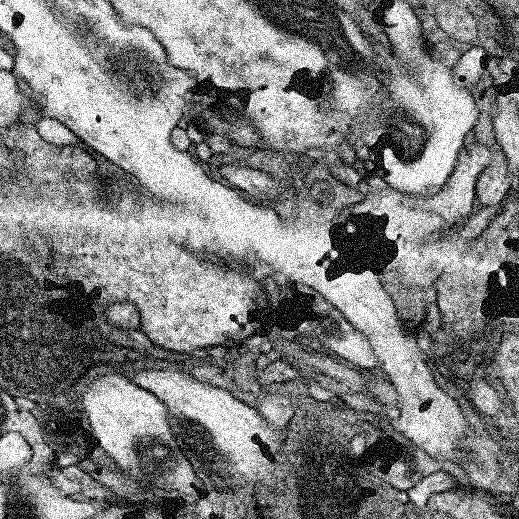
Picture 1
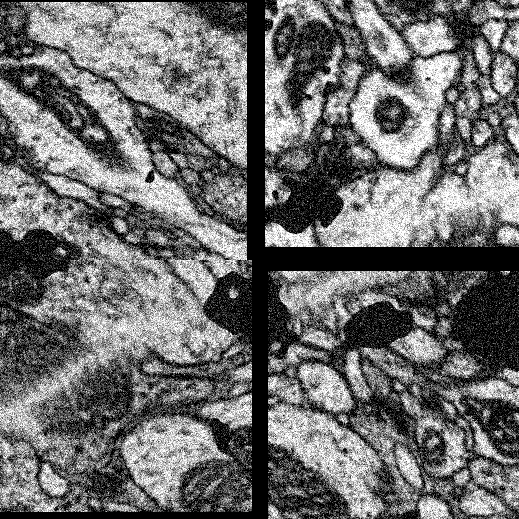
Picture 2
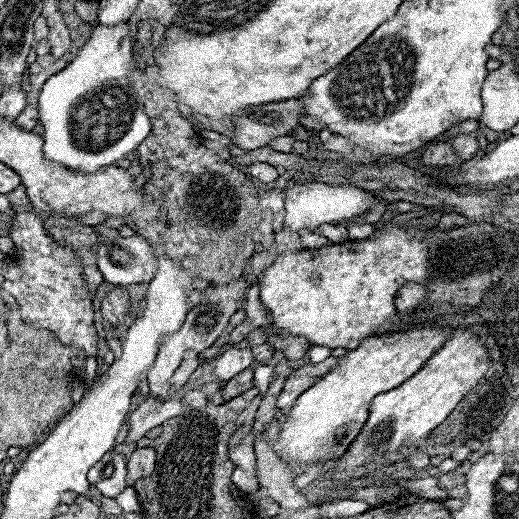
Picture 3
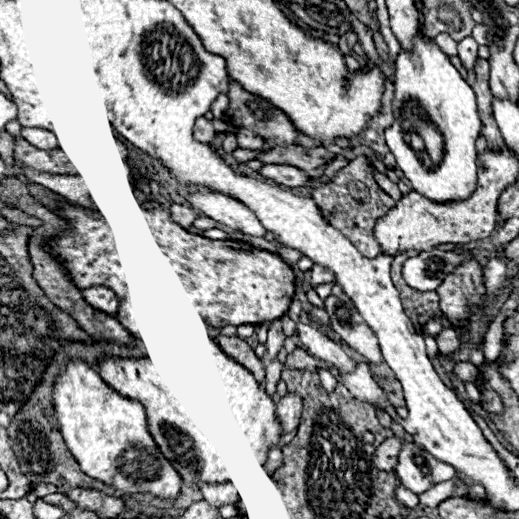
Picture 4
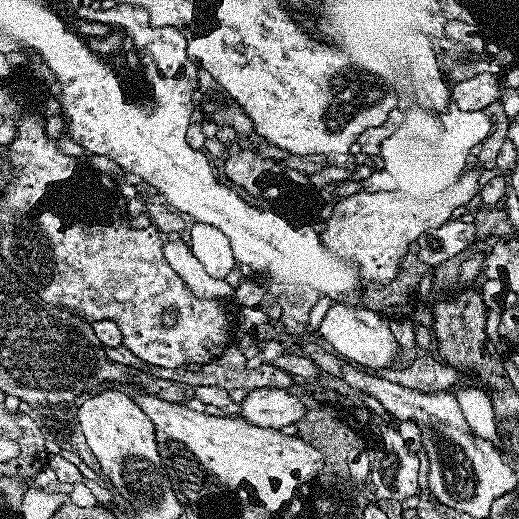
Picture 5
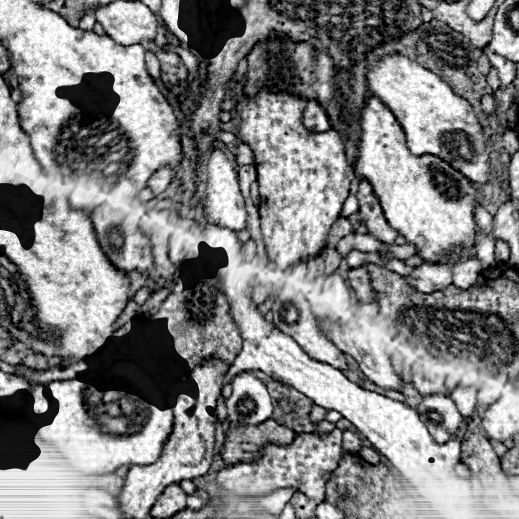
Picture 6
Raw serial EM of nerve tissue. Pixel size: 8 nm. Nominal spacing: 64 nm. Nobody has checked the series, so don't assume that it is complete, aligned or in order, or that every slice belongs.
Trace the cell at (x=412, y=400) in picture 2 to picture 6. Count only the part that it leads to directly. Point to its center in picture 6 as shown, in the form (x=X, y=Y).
(x=441, y=416)

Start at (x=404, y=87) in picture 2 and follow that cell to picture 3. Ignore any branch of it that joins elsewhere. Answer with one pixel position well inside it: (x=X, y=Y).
(x=107, y=59)

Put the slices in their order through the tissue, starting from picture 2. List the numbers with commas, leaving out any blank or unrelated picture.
2, 5, 1, 4, 6, 3

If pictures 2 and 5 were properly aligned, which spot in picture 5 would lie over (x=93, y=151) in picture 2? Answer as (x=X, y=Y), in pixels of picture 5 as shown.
(x=139, y=125)

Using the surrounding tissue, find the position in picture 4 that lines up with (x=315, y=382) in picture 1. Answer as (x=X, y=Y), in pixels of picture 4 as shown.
(x=328, y=373)

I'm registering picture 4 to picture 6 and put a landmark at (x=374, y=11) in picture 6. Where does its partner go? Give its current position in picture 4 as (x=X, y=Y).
(x=0, y=345)

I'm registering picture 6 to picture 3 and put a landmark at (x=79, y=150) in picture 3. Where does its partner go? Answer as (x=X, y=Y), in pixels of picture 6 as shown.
(x=144, y=428)

